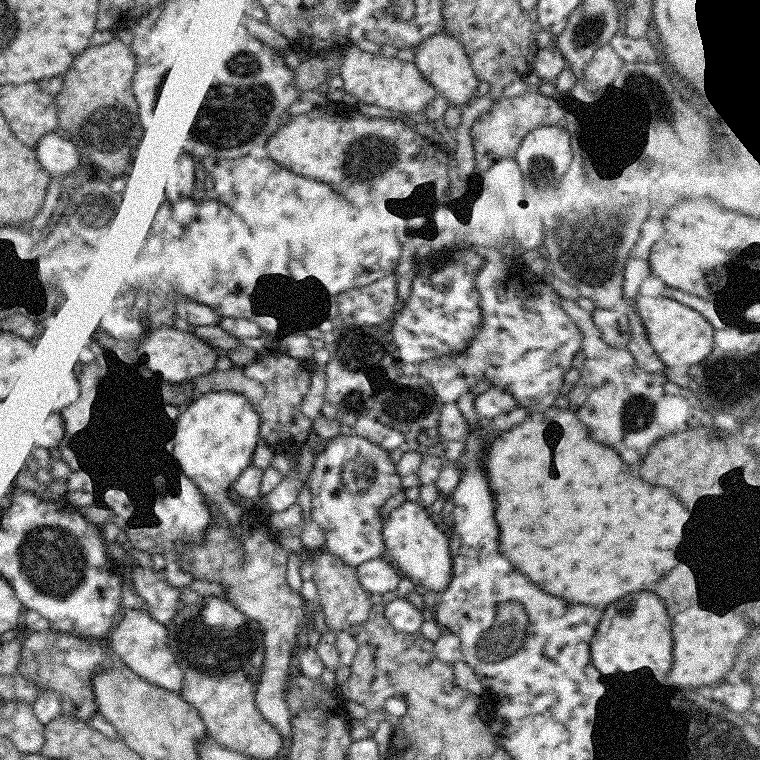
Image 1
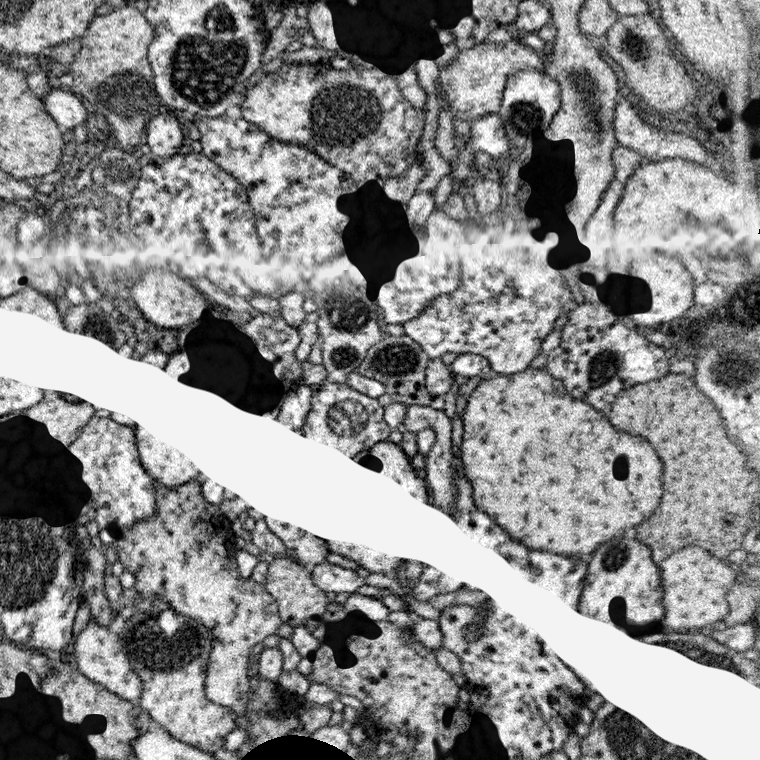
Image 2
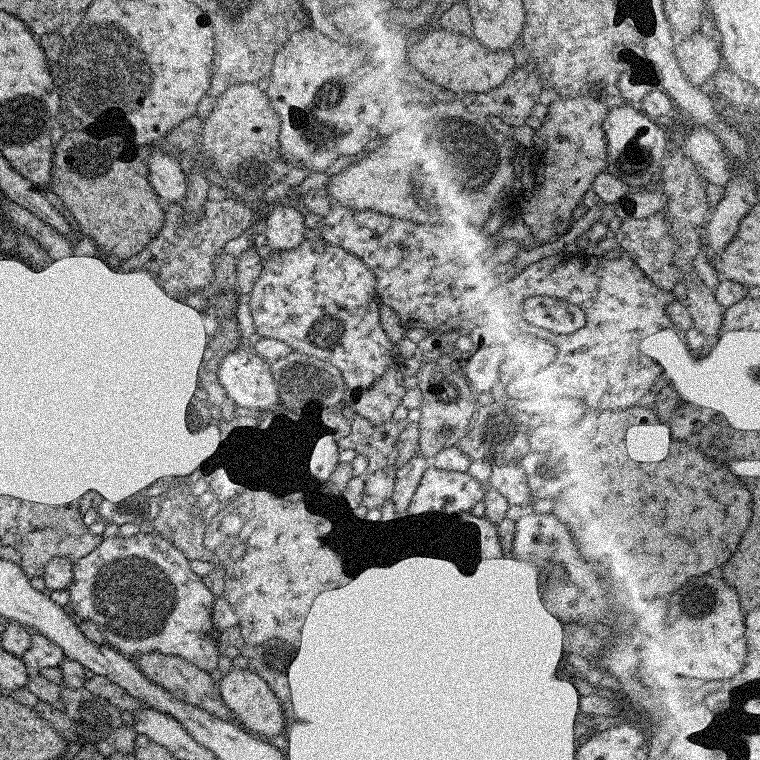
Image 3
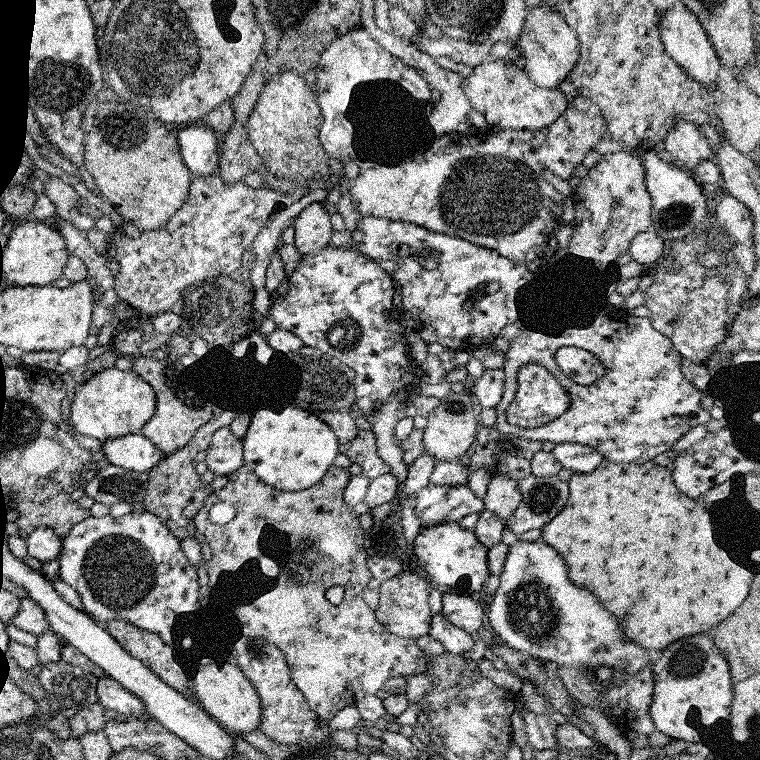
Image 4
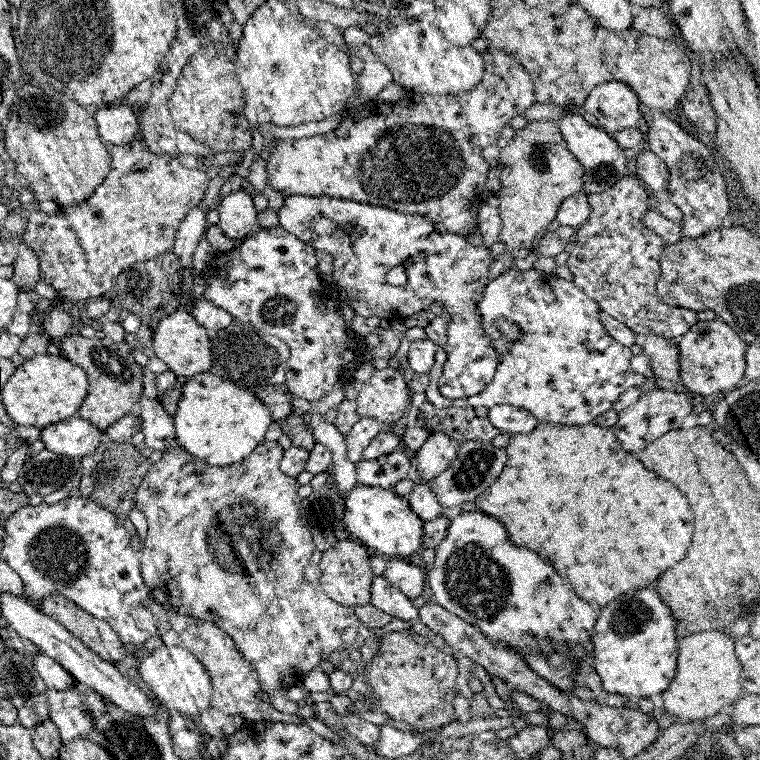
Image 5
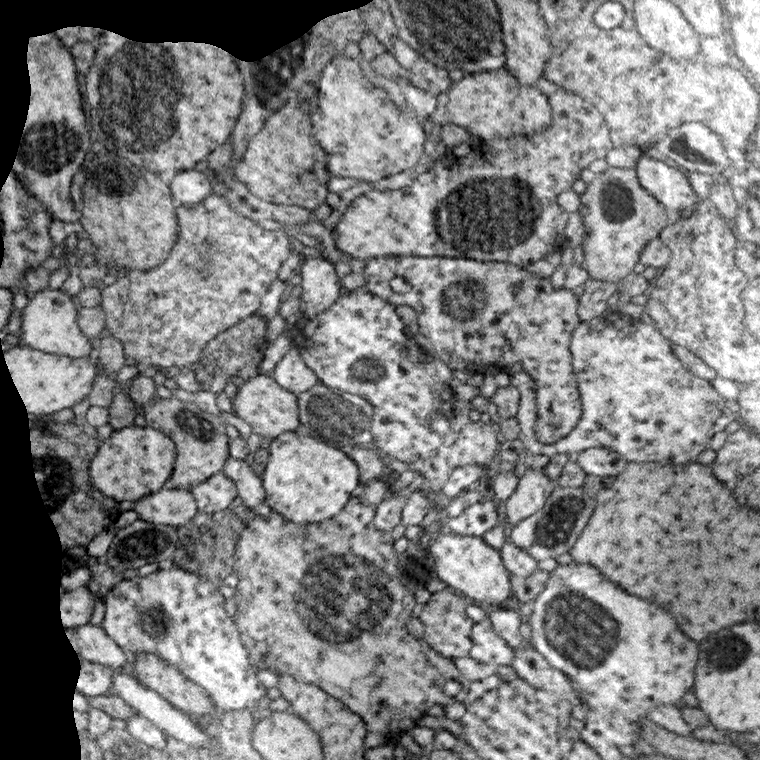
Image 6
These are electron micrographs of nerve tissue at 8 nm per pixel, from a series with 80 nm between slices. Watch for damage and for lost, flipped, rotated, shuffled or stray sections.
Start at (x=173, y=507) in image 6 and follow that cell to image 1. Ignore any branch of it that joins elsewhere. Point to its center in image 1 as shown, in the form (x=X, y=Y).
(x=46, y=432)

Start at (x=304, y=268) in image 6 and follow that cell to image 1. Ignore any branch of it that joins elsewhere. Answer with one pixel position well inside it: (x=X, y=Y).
(x=177, y=175)

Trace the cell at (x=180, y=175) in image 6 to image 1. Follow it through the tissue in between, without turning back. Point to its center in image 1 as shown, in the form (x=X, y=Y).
(x=57, y=157)

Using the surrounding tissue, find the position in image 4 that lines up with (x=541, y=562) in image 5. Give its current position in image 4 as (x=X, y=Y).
(x=602, y=599)

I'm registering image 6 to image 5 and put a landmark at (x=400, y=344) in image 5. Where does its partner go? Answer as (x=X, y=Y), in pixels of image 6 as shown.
(x=486, y=395)

